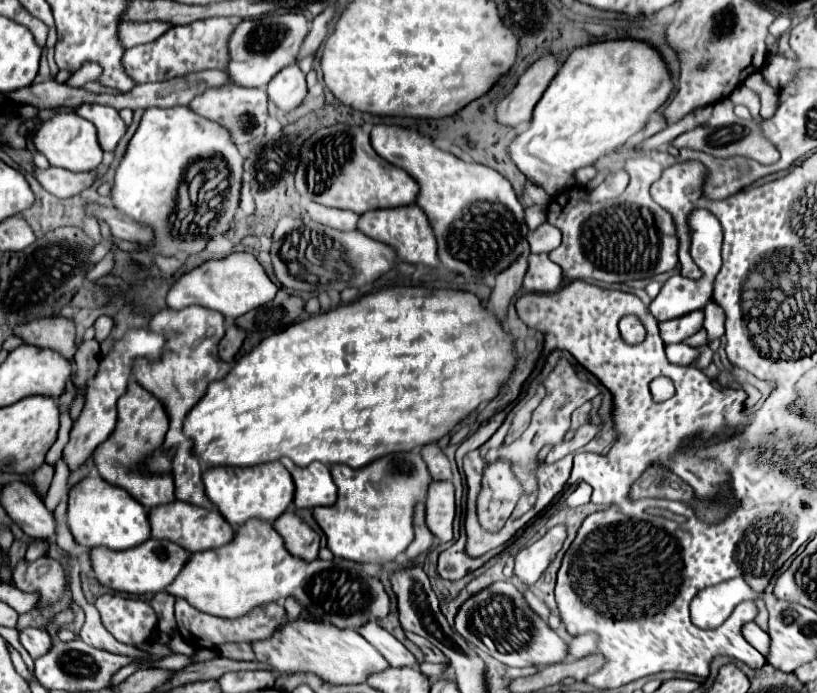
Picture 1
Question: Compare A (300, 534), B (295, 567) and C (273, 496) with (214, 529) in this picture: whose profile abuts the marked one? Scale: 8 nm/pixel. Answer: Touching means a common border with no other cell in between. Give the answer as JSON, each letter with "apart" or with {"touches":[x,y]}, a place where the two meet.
{"A":"apart","B":{"touches":[217,547]},"C":{"touches":[224,517]}}

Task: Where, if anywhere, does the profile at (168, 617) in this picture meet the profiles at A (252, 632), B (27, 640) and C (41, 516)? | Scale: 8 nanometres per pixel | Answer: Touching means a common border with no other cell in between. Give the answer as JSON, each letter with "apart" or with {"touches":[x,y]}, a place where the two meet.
{"A":{"touches":[174,615]},"B":"apart","C":"apart"}

